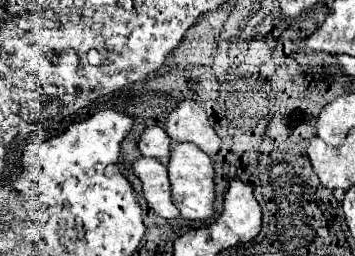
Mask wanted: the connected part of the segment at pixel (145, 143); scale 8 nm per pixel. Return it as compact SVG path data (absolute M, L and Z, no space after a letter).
M154 125L154 127L146 127L144 133L138 139L138 149L144 157L154 157L158 161L166 161L168 159L168 149L172 147L172 143L168 141L168 135L164 133L162 127Z

